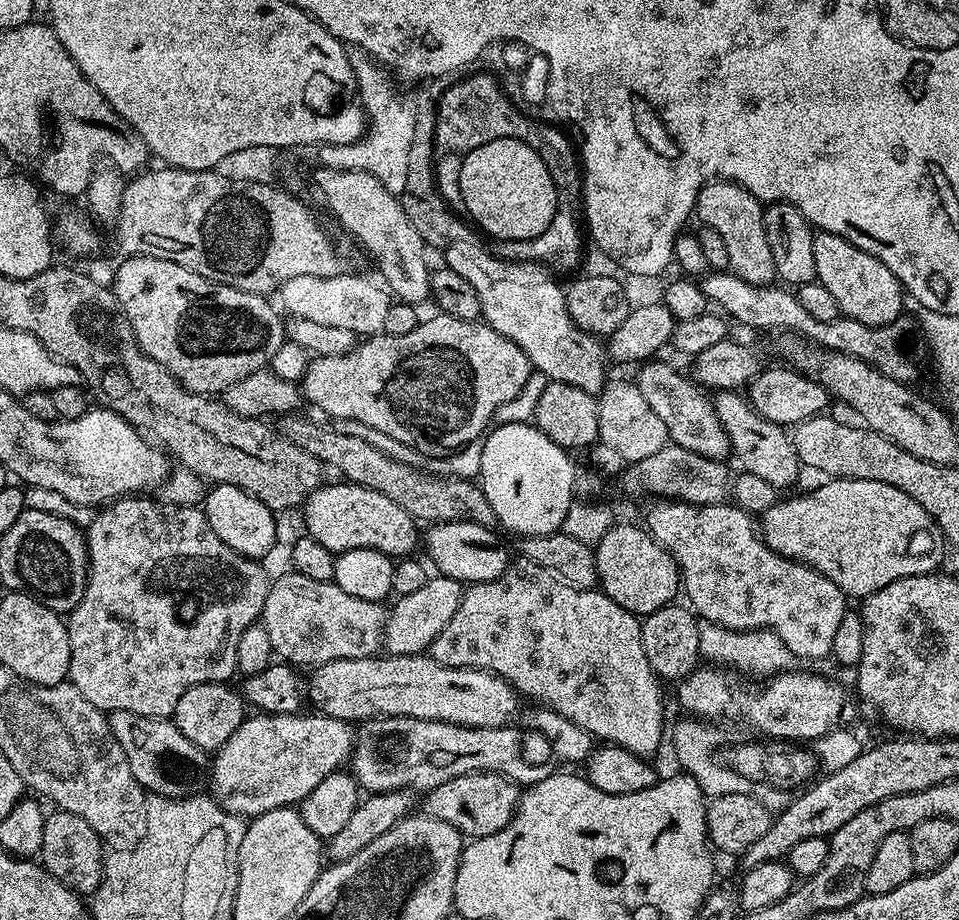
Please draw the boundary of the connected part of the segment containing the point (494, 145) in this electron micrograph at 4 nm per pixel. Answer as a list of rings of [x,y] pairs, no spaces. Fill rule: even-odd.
[[[498,138],[472,148],[461,166],[461,192],[463,211],[472,215],[471,223],[482,231],[497,236],[497,241],[525,241],[538,238],[554,222],[558,194],[554,178],[550,178],[548,164],[526,142],[514,138]]]

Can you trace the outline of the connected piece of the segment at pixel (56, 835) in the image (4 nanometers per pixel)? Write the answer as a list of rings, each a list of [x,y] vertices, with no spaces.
[[[52,810],[45,815],[42,826],[42,846],[38,853],[39,863],[62,886],[69,888],[81,898],[91,897],[104,877],[105,845],[100,836],[86,822],[86,818],[78,818],[78,814],[70,814]]]

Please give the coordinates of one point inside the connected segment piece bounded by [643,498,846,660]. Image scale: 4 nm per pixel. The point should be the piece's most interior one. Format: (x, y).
(732, 579)

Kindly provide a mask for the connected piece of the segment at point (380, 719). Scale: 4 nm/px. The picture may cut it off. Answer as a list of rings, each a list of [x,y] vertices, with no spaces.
[[[378,716],[363,721],[355,729],[350,775],[365,793],[403,788],[431,790],[450,778],[471,772],[497,772],[517,786],[527,786],[545,780],[550,775],[550,768],[524,757],[520,736],[512,726],[471,728],[426,718]]]

